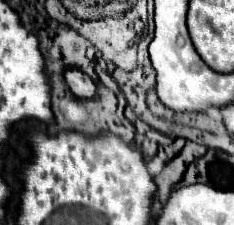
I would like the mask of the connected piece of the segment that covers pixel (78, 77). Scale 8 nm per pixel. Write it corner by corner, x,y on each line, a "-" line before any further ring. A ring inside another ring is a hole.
76,69
68,71
66,83
78,99
94,99
96,97
96,83
92,83
92,79
88,75
84,75
82,71
76,71

